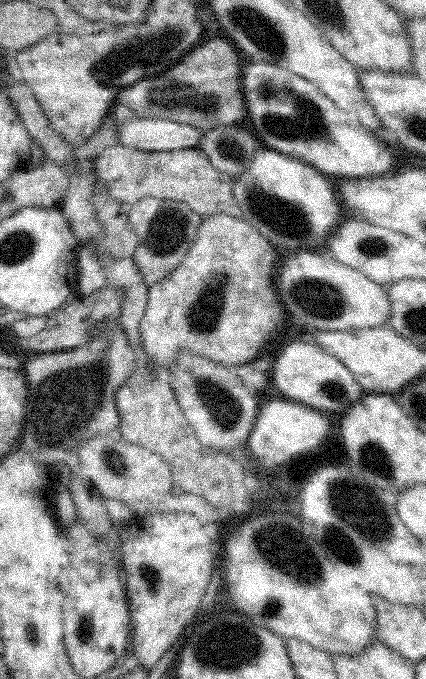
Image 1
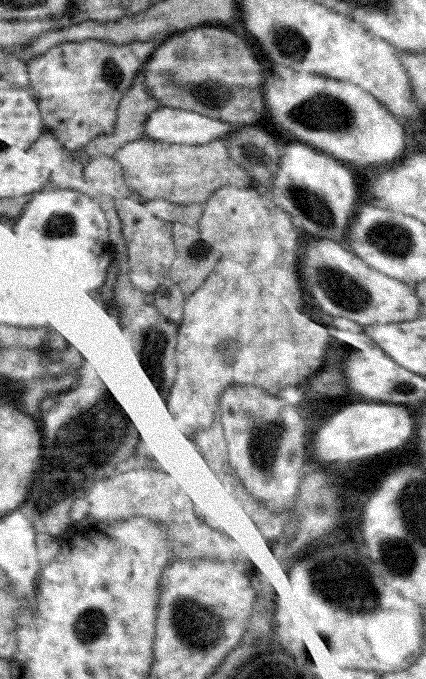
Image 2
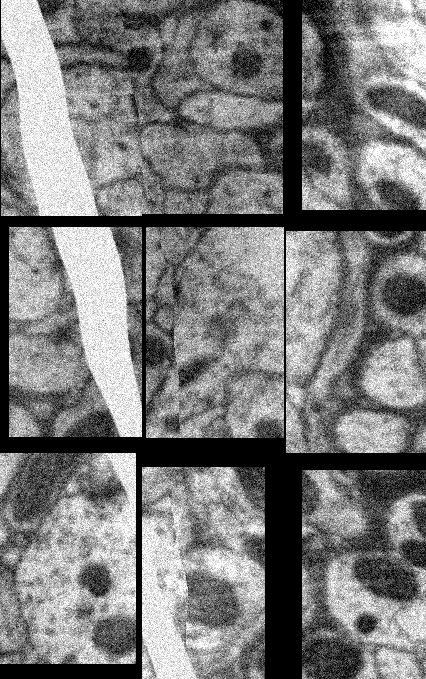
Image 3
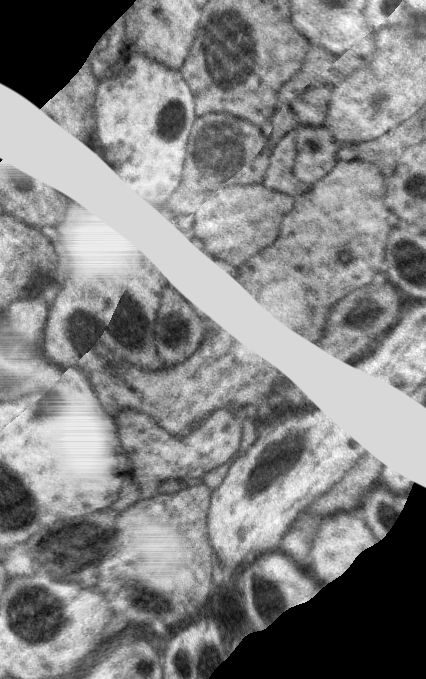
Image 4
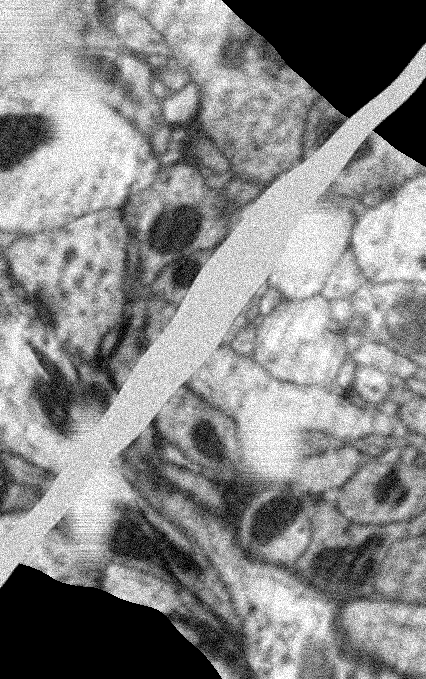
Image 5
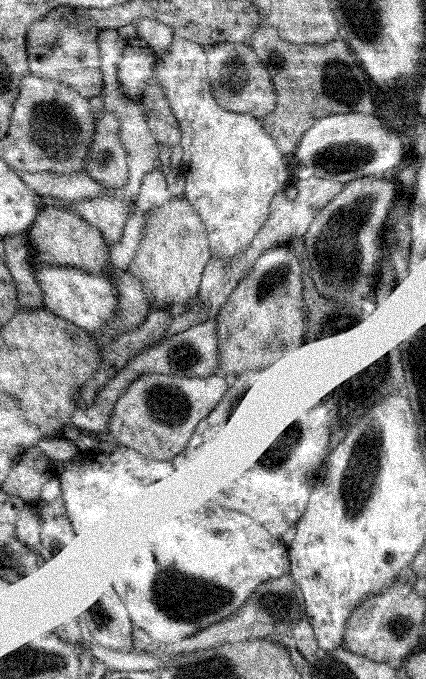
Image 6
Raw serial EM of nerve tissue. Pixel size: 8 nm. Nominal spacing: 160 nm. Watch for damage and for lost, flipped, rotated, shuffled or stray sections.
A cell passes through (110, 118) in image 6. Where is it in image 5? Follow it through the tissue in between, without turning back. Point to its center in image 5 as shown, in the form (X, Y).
(388, 361)

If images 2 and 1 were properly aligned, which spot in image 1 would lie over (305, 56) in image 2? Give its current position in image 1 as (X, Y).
(304, 74)

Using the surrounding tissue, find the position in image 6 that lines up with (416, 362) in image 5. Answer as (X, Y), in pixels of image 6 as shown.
(99, 134)

